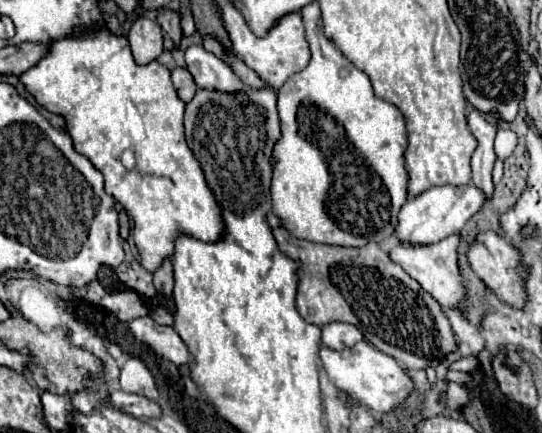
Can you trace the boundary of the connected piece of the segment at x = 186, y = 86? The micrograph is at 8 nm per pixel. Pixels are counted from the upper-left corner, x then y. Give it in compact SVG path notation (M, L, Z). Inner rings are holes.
M174 69L174 71L172 71L172 83L174 83L174 87L176 87L178 97L180 97L184 103L192 101L192 97L194 97L194 93L196 93L198 87L196 87L192 75L190 75L186 69Z

